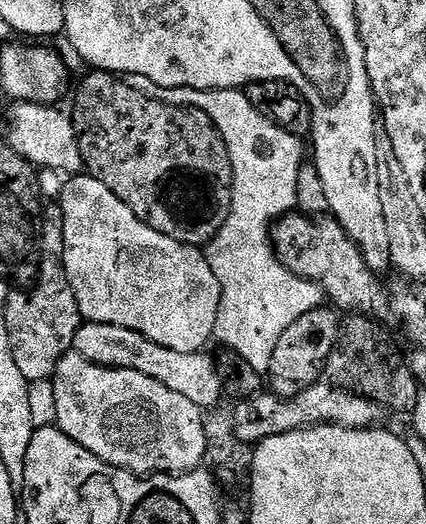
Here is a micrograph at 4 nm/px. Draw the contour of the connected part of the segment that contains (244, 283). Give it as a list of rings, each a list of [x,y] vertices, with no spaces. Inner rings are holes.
[[[153,87],[150,94],[167,104],[202,110],[222,134],[226,150],[230,150],[232,205],[224,225],[206,248],[208,261],[220,283],[215,339],[221,340],[227,351],[242,354],[256,372],[267,373],[282,330],[298,322],[302,314],[321,307],[326,300],[318,285],[286,270],[272,249],[270,229],[274,221],[296,208],[298,170],[306,163],[301,137],[258,114],[243,90]]]

